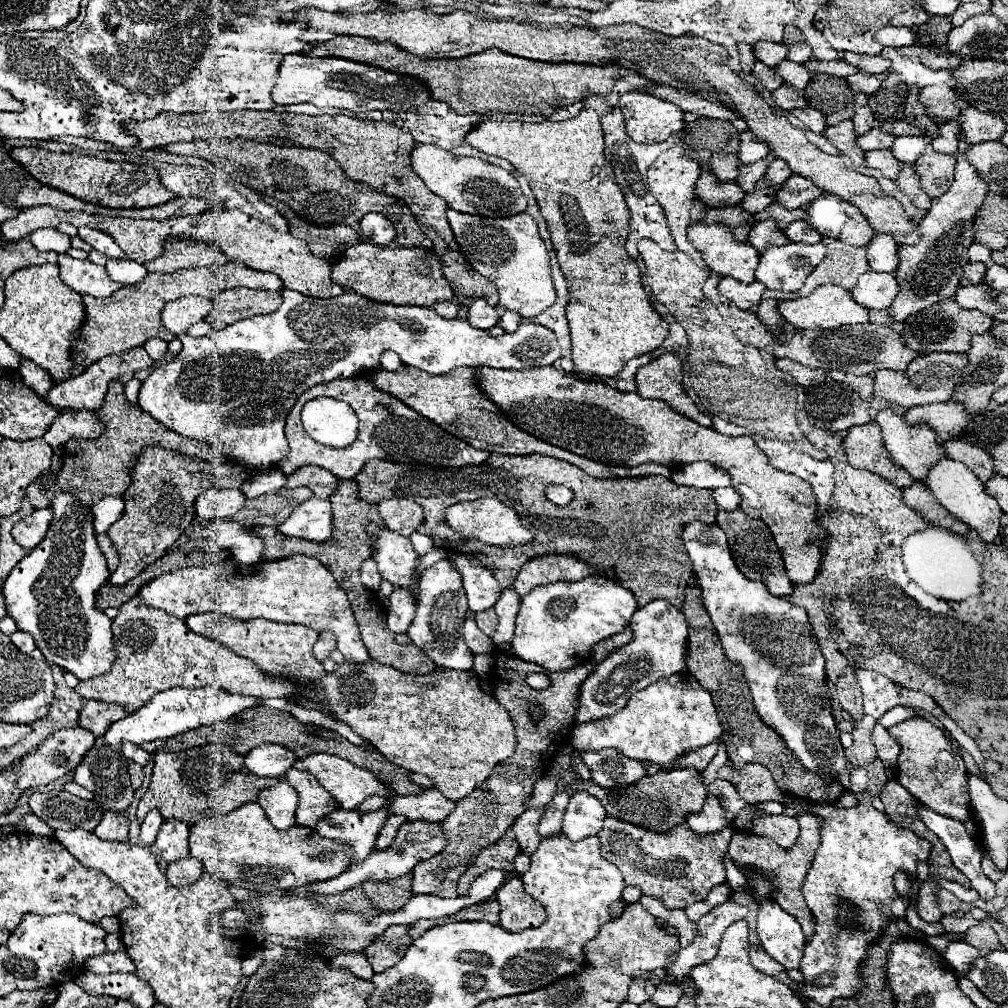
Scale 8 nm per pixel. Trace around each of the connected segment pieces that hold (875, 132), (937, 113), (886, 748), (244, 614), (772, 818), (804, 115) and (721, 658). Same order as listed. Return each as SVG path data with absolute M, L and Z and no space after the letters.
M872 128L870 132L866 132L864 136L858 136L856 138L856 146L864 152L868 150L882 150L882 148L890 148L894 142L894 136L878 130L878 128Z
M926 86L924 90L920 90L918 100L926 108L926 114L932 116L932 120L936 120L938 124L958 118L964 106L950 86Z
M876 724L872 730L872 744L878 750L878 758L884 762L886 768L894 768L896 766L896 758L898 758L898 744L888 736L886 728Z
M304 554L280 560L262 560L258 564L242 564L228 558L220 564L180 568L142 586L140 598L148 606L166 610L176 618L186 618L198 612L222 612L238 620L264 618L272 622L310 626L318 632L332 632L336 636L338 650L348 662L364 664L372 660L360 638L360 630L344 590L322 562Z
M758 810L754 814L754 820L752 820L750 828L758 836L768 836L768 838L772 838L774 842L778 842L782 846L794 846L798 834L800 834L798 818L786 816L786 814L760 816Z
M802 108L802 110L792 110L790 112L792 116L796 116L798 120L802 120L814 134L822 134L824 132L824 128L826 128L826 120L824 120L824 116L818 112L818 110L814 110L814 108Z
M698 586L686 588L686 600L682 604L682 614L686 616L688 626L690 626L690 630L688 630L688 650L690 650L688 672L700 682L700 686L704 690L708 690L712 694L720 724L724 728L722 738L726 742L726 752L728 752L732 766L742 768L748 762L758 762L758 764L766 766L772 772L778 788L790 797L792 795L811 802L828 802L837 799L844 790L840 782L824 784L822 778L816 778L816 774L812 774L810 770L806 770L802 766L800 758L796 758L796 754L782 742L782 738L778 734L774 734L774 730L770 730L760 720L758 712L754 710L752 696L748 694L748 686L746 686L746 680L740 672L740 668L724 656L718 634L712 628L712 620L702 604Z

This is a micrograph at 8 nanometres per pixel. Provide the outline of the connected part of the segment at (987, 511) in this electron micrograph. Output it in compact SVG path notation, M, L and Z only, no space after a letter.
M942 458L928 472L928 488L932 490L938 504L944 506L954 518L962 520L968 528L976 530L984 544L990 544L998 536L1002 510L992 496L984 494L984 484L976 478L976 474L968 466L964 466L962 462L952 462L950 458Z

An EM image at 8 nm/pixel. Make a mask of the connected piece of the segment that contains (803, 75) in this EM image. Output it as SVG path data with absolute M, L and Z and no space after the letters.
M782 60L774 70L794 90L802 90L808 84L808 80L810 80L810 72L804 70L802 64L796 64L796 62L790 62L790 60Z

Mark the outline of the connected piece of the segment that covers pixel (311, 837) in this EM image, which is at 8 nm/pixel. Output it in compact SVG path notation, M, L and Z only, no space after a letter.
M248 802L230 814L206 818L190 826L190 854L204 864L204 870L210 874L218 874L232 886L240 886L254 892L284 892L290 888L298 888L310 882L330 880L340 876L350 866L350 850L334 840L322 838L312 828L292 826L288 830L276 830L268 818L264 818L264 808L258 802Z

